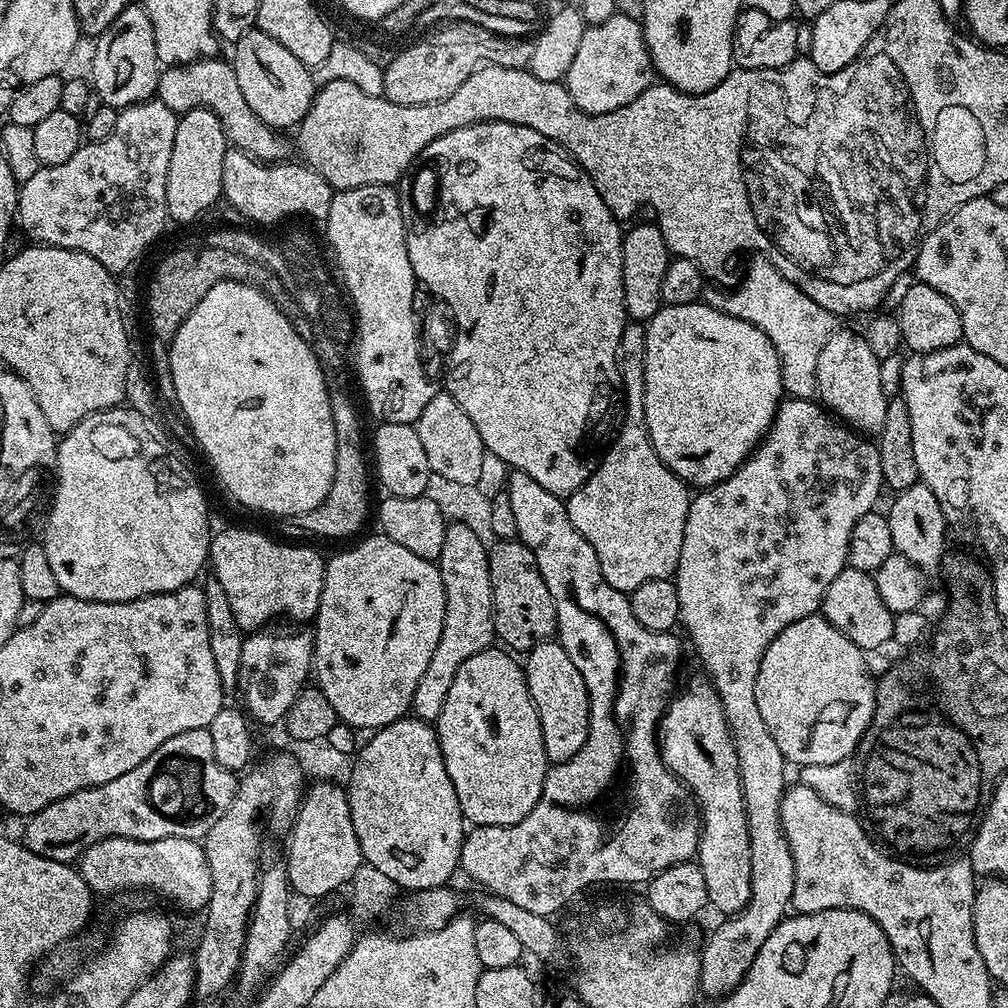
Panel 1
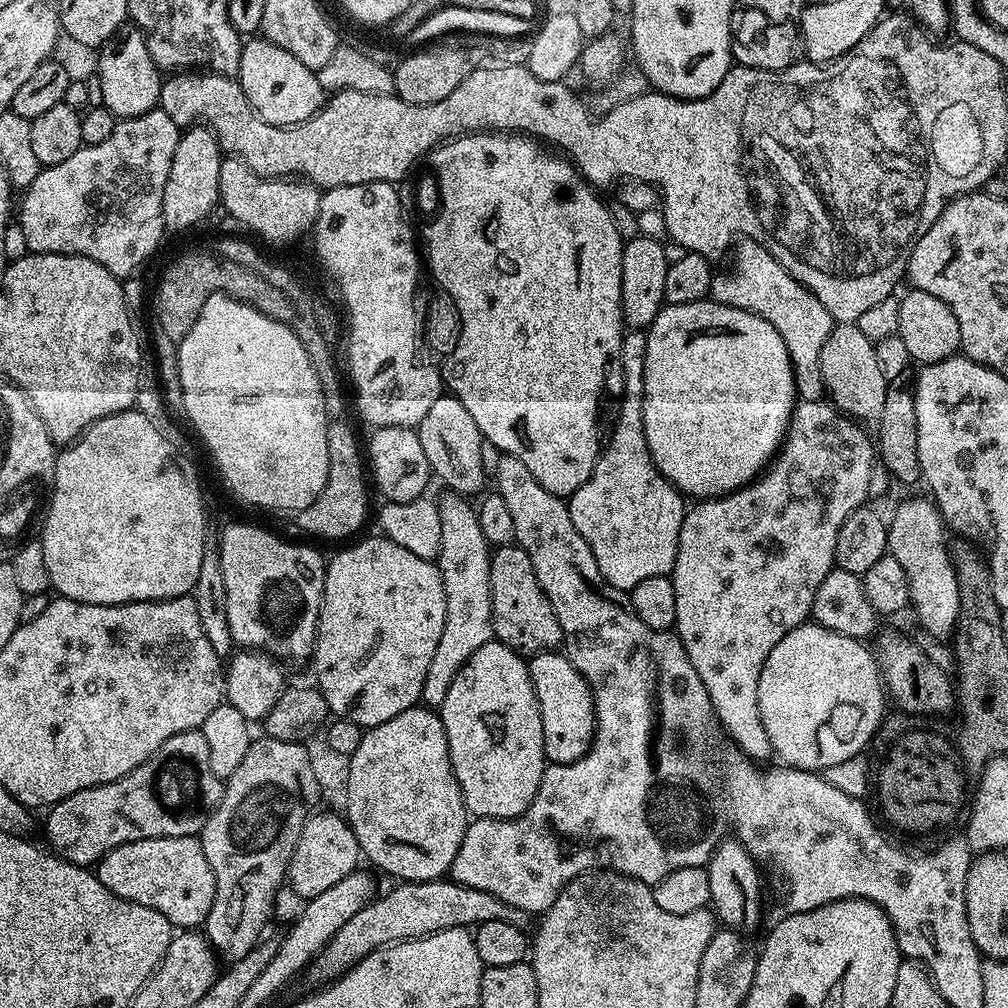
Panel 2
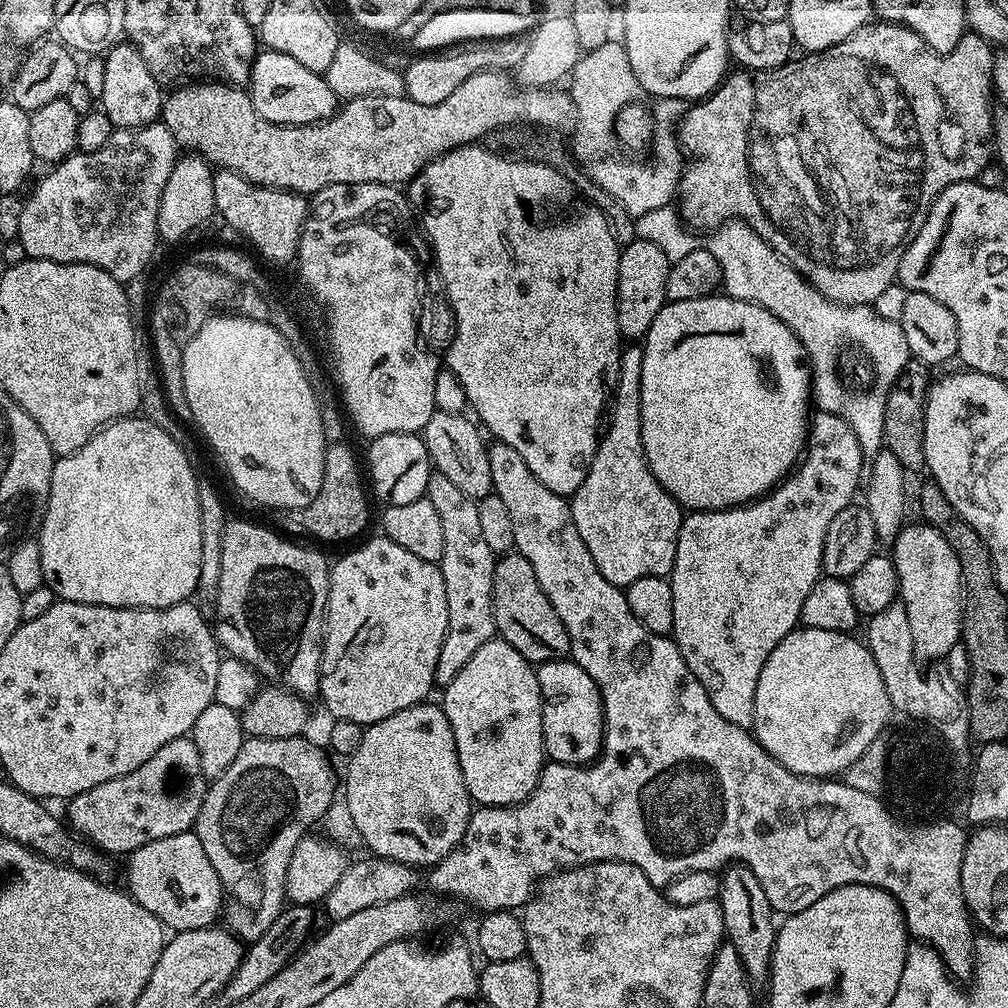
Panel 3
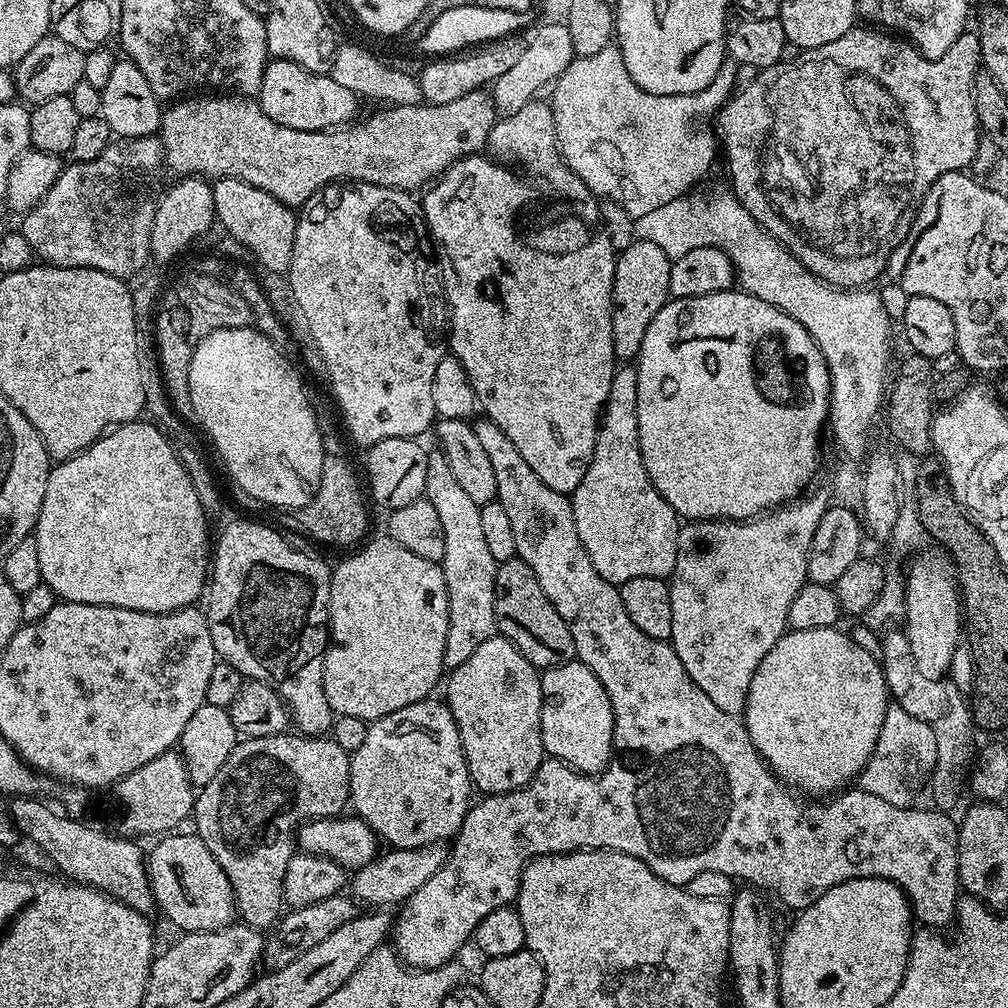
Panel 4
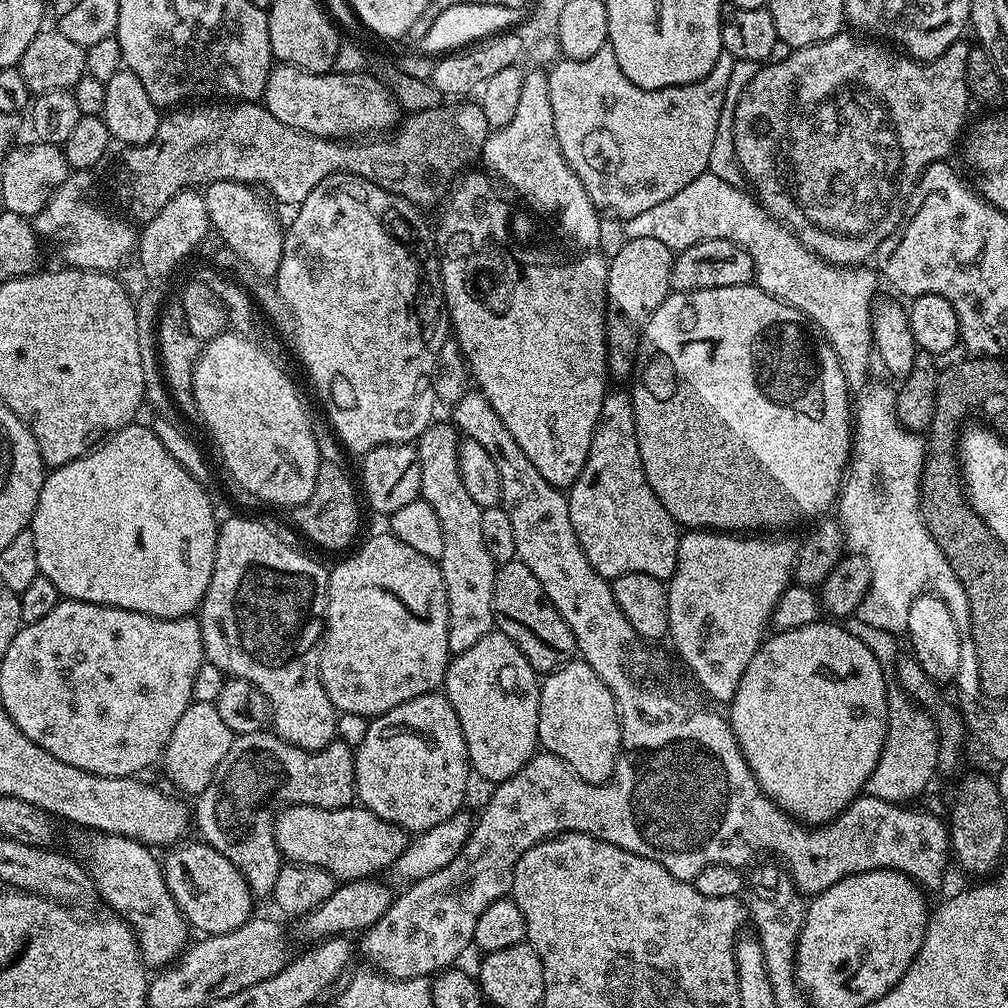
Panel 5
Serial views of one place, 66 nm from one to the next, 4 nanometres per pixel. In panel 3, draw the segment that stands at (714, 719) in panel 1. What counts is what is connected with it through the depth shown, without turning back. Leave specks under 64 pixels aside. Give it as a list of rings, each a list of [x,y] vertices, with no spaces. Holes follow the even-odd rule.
[[[736,862],[723,869],[718,903],[722,910],[727,943],[732,944],[734,950],[738,950],[738,958],[742,958],[742,966],[746,970],[746,978],[753,993],[763,993],[768,986],[770,962],[778,927],[777,921],[772,921],[774,913],[766,898],[766,890],[762,890],[758,878],[754,878],[747,866]]]

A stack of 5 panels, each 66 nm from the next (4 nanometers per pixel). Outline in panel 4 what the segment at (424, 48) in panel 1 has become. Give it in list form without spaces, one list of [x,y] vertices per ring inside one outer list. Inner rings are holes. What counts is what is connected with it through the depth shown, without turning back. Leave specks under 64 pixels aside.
[[[520,34],[503,36],[497,40],[487,40],[484,44],[474,44],[471,48],[451,56],[429,59],[418,77],[423,103],[455,102],[462,98],[462,94],[487,89],[495,80],[502,78],[506,70],[511,70],[517,64],[518,58],[522,58],[526,43],[525,37],[522,37]]]

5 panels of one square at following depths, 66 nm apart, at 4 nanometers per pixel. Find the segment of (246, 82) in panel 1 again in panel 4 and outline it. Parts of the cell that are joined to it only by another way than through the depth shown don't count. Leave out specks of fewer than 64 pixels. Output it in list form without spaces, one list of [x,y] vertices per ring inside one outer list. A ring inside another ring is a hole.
[[[269,59],[262,74],[258,103],[264,113],[290,130],[327,132],[357,119],[358,98],[346,86],[338,86],[330,74],[311,72],[294,62]]]

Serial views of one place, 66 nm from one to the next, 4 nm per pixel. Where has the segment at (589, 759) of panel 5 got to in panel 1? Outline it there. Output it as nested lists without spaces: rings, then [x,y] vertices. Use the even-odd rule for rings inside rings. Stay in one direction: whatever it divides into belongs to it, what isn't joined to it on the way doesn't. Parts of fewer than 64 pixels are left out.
[[[551,639],[534,646],[531,652],[527,653],[522,667],[530,698],[542,722],[542,742],[546,746],[549,761],[552,764],[561,764],[574,758],[574,754],[582,750],[590,730],[588,691],[582,674],[578,674],[578,666],[570,662],[570,654],[566,654],[564,647]]]

